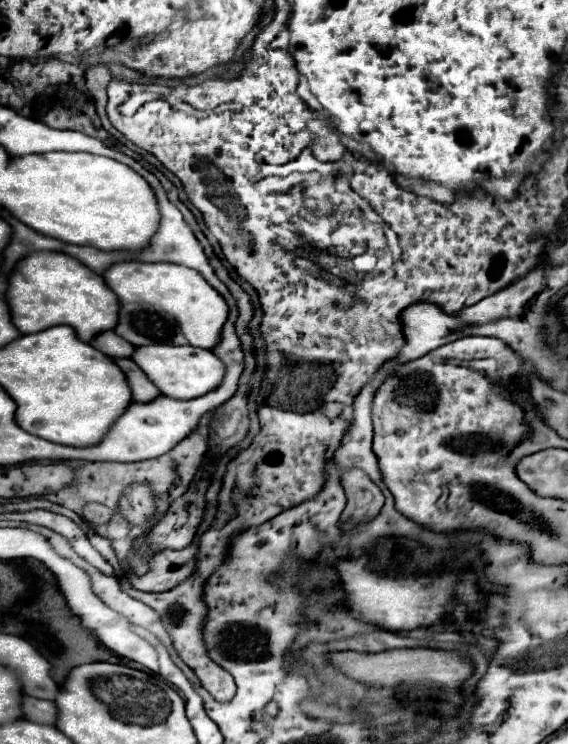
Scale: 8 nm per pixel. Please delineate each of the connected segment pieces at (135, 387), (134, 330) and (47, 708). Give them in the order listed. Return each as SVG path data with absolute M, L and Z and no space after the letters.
M118 358L116 364L124 370L136 402L152 402L152 398L160 396L160 390L154 386L154 382L150 378L146 378L146 374L140 370L140 366L136 366L136 362L132 362L130 358Z
M120 262L104 274L106 284L120 298L120 322L116 334L132 342L134 346L172 344L182 340L196 348L210 348L220 342L220 330L230 316L230 308L196 270L178 264L144 264L144 262Z
M24 696L22 700L22 712L30 722L36 724L48 724L54 726L56 718L58 718L58 708L54 702L48 700L38 700L32 696Z

